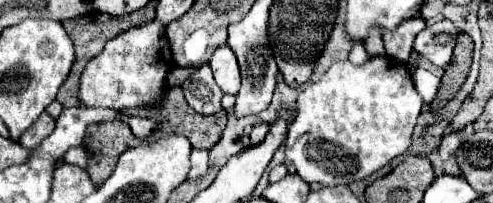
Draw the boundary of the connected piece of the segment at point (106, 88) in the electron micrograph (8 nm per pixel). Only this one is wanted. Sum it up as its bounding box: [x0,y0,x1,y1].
[79,21,173,111]

